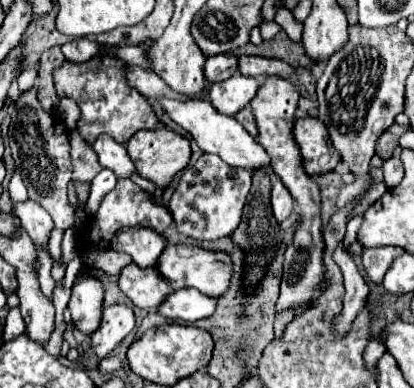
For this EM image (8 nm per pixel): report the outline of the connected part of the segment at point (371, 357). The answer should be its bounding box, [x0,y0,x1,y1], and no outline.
[364,338,386,370]

